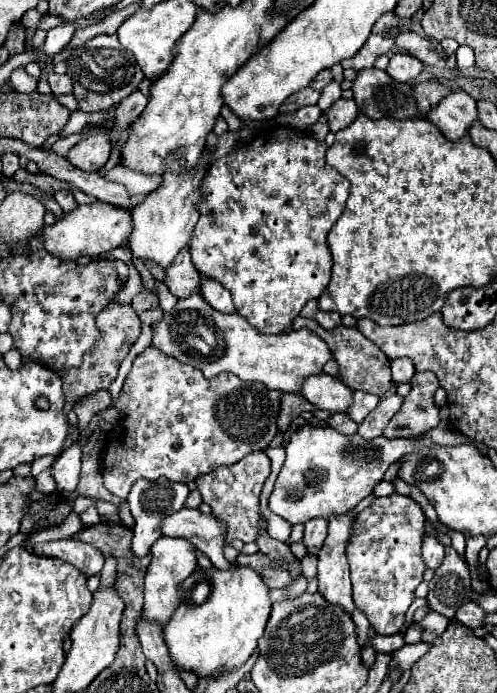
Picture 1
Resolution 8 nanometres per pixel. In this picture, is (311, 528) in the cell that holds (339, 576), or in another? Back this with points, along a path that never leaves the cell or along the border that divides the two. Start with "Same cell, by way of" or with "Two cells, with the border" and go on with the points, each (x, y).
Two cells, with the border (318, 556), (319, 551), (322, 549), (325, 539), (328, 535), (328, 519)

